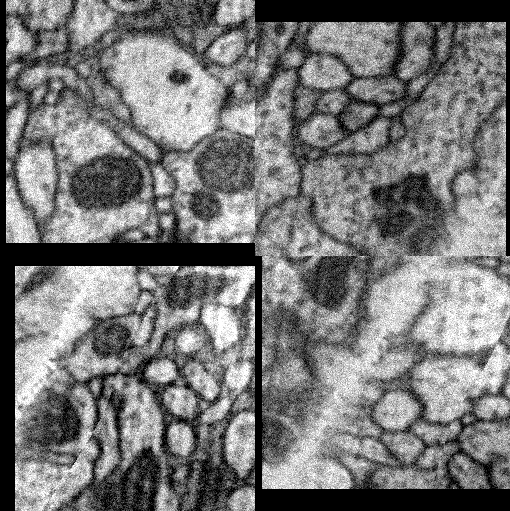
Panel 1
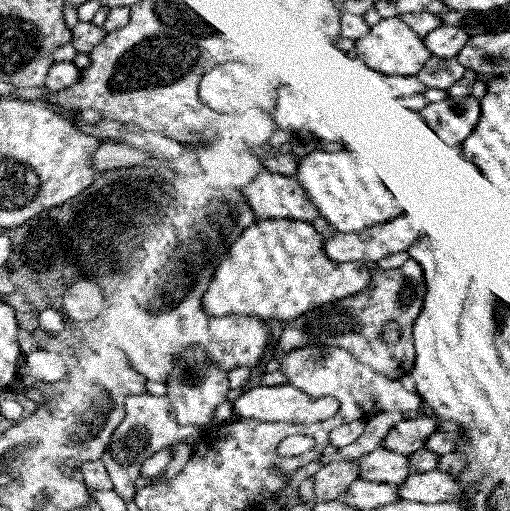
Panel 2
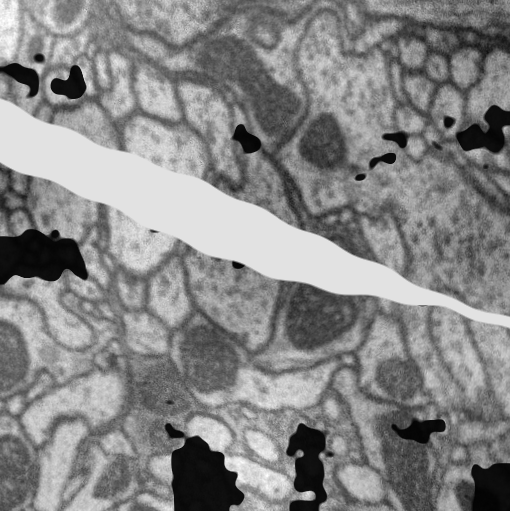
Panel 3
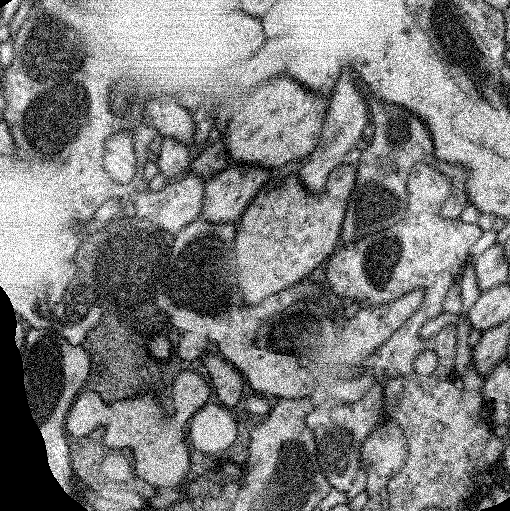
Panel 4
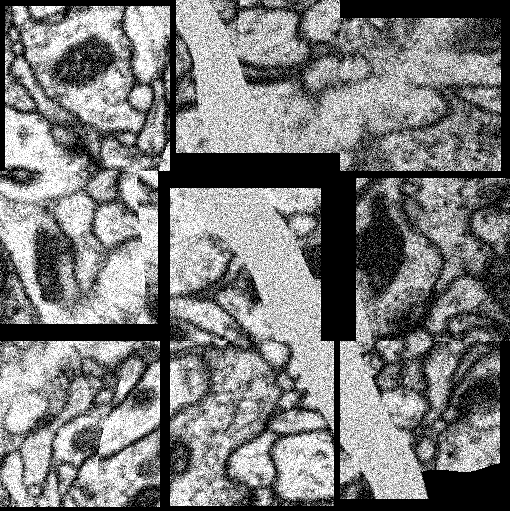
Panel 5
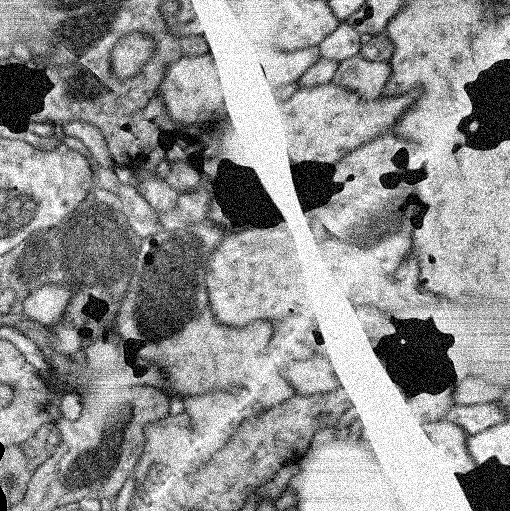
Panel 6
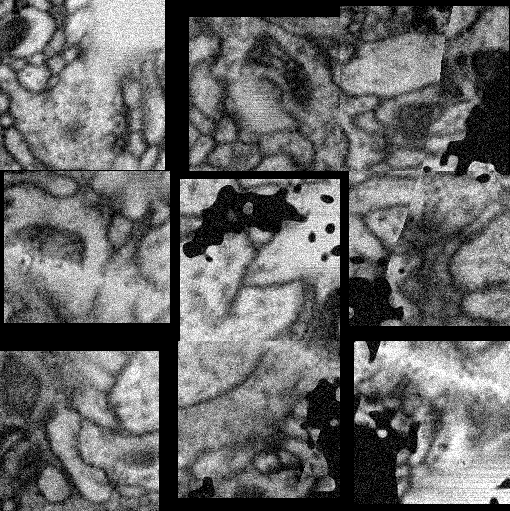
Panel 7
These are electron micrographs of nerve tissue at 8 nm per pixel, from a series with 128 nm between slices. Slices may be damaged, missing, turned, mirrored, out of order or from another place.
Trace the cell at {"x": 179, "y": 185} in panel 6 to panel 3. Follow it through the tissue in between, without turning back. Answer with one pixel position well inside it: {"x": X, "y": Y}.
{"x": 44, "y": 285}

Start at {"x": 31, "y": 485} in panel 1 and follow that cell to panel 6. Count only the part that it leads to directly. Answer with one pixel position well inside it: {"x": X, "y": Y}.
{"x": 262, "y": 272}

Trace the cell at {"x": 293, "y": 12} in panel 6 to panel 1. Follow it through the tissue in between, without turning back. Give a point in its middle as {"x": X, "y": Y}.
{"x": 454, "y": 390}

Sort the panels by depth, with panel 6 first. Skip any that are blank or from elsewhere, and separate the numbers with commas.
6, 2, 4, 3, 1, 5, 7

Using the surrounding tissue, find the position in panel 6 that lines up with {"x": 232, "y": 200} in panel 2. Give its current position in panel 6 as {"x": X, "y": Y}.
{"x": 178, "y": 238}

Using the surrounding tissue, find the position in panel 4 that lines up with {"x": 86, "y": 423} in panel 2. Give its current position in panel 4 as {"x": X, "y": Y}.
{"x": 297, "y": 466}

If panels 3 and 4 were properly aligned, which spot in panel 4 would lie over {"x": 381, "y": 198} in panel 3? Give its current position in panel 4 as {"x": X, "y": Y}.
{"x": 380, "y": 323}

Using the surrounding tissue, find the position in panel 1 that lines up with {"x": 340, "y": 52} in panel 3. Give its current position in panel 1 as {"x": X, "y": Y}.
{"x": 312, "y": 206}

